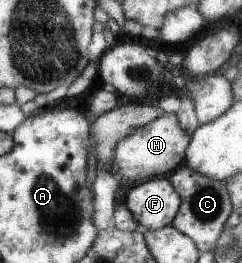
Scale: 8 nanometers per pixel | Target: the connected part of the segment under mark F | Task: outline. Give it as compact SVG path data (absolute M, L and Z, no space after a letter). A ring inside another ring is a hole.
M169 176L155 177L134 187L125 205L149 230L173 225L183 204Z

